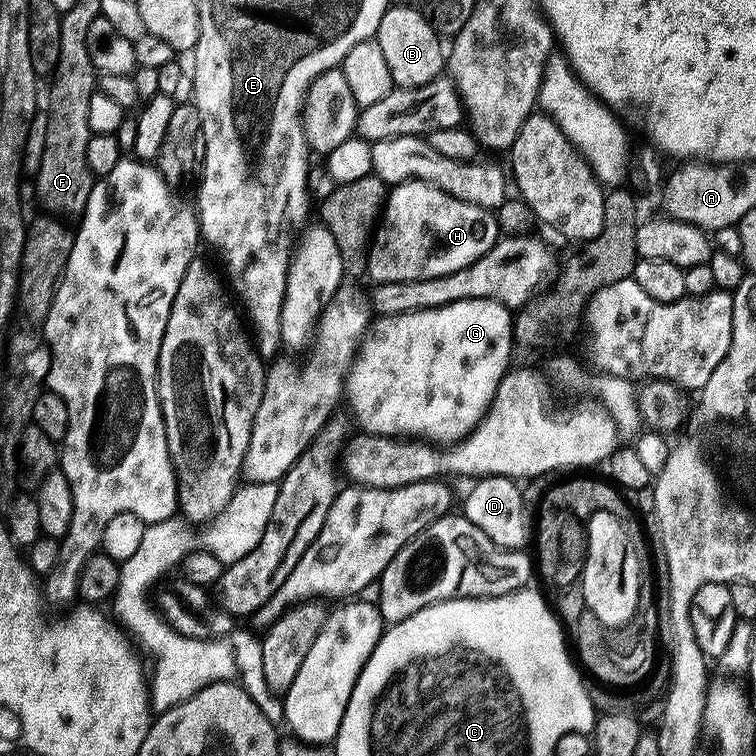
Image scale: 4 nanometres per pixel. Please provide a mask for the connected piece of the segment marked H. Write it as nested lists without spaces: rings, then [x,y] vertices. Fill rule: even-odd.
[[[410,180],[407,184],[395,185],[387,193],[384,211],[373,235],[372,246],[368,250],[367,275],[373,276],[377,285],[386,282],[414,282],[422,278],[442,278],[442,274],[454,274],[454,270],[462,270],[482,258],[482,254],[489,252],[497,239],[496,217],[489,209],[462,202],[449,192],[443,192],[422,180]]]

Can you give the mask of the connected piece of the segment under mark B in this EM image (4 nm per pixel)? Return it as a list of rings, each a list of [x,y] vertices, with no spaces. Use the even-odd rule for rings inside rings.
[[[393,3],[382,14],[382,22],[378,22],[374,38],[378,46],[382,46],[382,55],[386,58],[386,66],[390,66],[390,78],[395,87],[426,86],[426,82],[435,80],[445,71],[446,48],[440,45],[441,33],[425,13],[424,16],[416,8]]]

